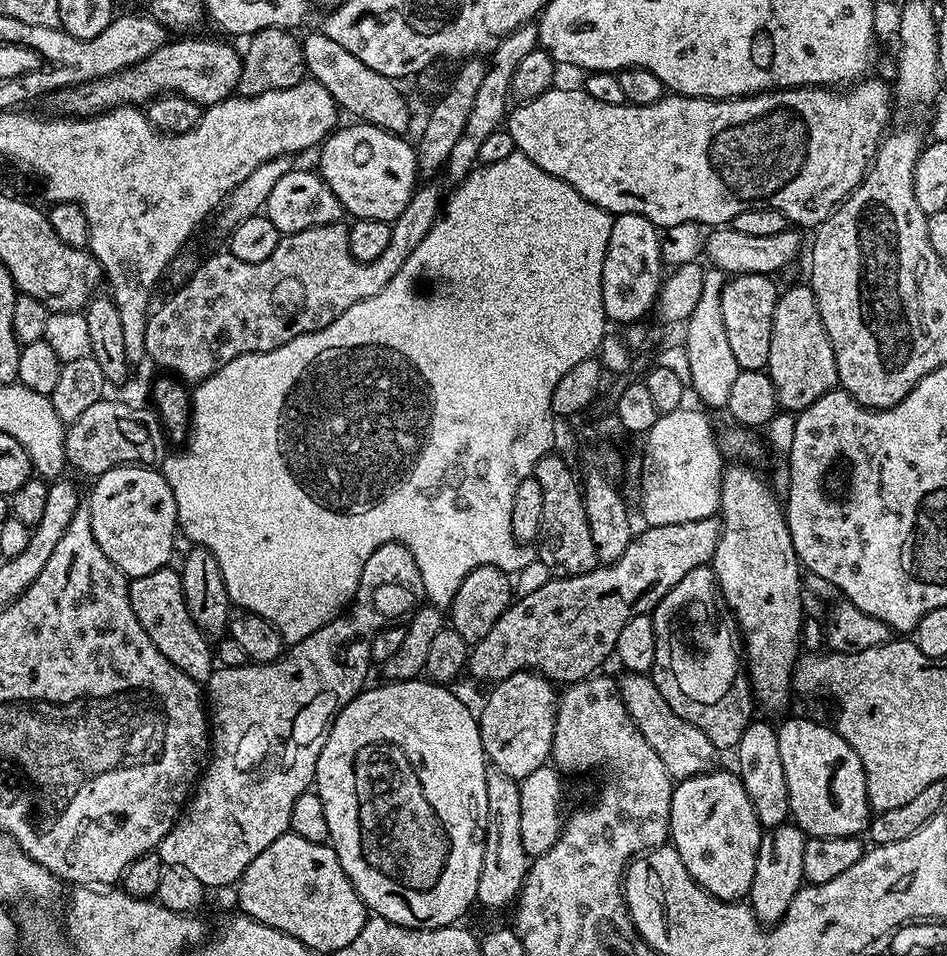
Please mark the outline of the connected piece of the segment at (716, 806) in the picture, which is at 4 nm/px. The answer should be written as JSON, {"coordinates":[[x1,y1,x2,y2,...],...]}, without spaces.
{"coordinates":[[709,770,700,776,691,776,689,780,681,780,673,787,668,823,670,844,678,850,686,870,701,888,720,900,736,902,747,897,754,882,754,862,758,858,762,829,754,814,754,806,750,806,750,798,746,798,746,790,739,775,735,771,716,771]]}

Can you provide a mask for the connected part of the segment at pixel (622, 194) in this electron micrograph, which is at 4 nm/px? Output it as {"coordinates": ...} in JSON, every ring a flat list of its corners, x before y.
{"coordinates":[[864,78,853,83,847,90,833,90,828,86,805,86,803,88,777,88,766,92,757,92,755,96,737,96,734,100,707,100,701,96,665,95,657,98,652,104,633,104,625,102,619,105,606,104,590,98,590,94,579,87,568,89,553,86,541,96,525,101,514,116,507,119,506,130,514,138,516,151,530,158,546,174,566,182,586,200,601,208,603,212,611,212,616,216,625,216,633,212,644,220,656,225,657,229,667,230,680,223,699,226,724,226,742,210,769,208,783,214,789,225,801,229,815,229,824,223,837,207,848,198,868,175,886,135,888,124,888,88,880,80]]}

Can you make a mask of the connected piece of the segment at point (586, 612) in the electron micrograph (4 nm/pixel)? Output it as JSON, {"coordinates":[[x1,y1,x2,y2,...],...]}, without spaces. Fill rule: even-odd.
{"coordinates":[[711,518,700,521,679,522,677,525,654,525,645,527,644,533,633,535,630,546,626,546,626,554,622,554,622,558,618,558,613,564,600,564,593,572,587,572,581,576,558,576,550,578,546,582,546,586,534,590,534,594,526,594,519,598,513,599,512,603,505,612,494,622,489,634,480,642,470,648,468,653,467,675,473,676,476,680,492,680,491,682,499,682,505,680,507,676,513,672,522,672,531,670,546,680,551,680,560,686,576,684,580,680,587,680,607,662,615,653,616,643,618,642,618,634,622,630,622,626,626,626,626,622,630,622,630,618,635,616,646,616,651,613,653,608,658,606,658,602,662,602,662,598,666,598,666,594,670,594,670,590,674,590,674,586,678,586,678,582,682,582,682,578,686,578,686,574,690,574,690,570,698,570,705,566,711,565,712,559,716,557,716,547,720,541,722,524,719,519]]}

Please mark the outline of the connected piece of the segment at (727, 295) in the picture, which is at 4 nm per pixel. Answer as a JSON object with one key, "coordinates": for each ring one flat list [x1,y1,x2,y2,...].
{"coordinates":[[749,274,729,279,720,291,720,305,722,306,722,322,726,326,726,342,730,342,730,350,738,366,745,372,758,372,768,367,770,358,770,334,772,333,772,319,778,299,778,288,771,284,769,277,764,274]]}

